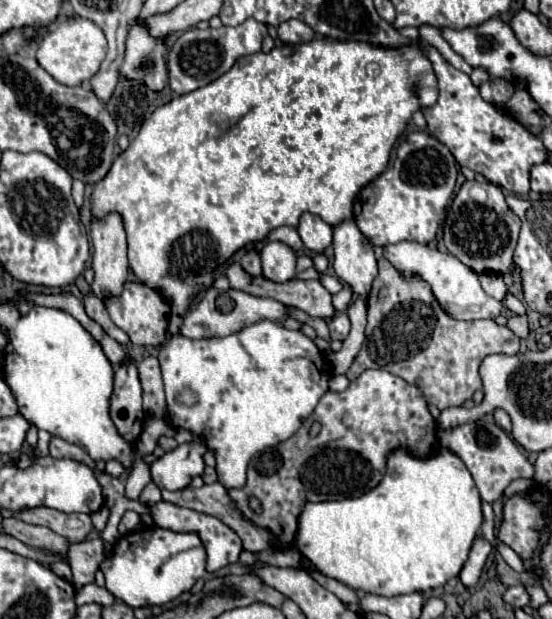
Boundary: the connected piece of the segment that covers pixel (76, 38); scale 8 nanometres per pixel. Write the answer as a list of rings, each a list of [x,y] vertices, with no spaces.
[[[74,16],[48,28],[48,34],[38,44],[36,58],[38,64],[60,84],[80,86],[100,70],[100,64],[106,58],[106,36],[92,20]]]

